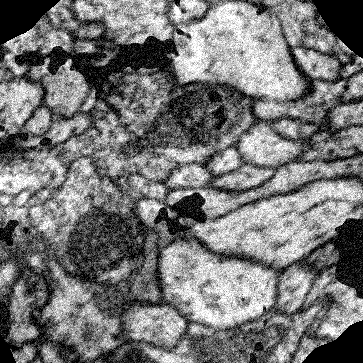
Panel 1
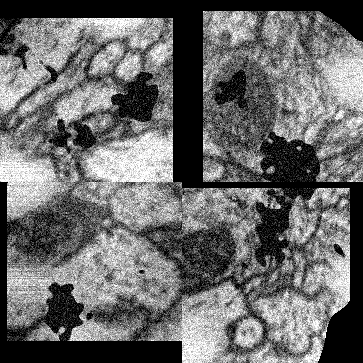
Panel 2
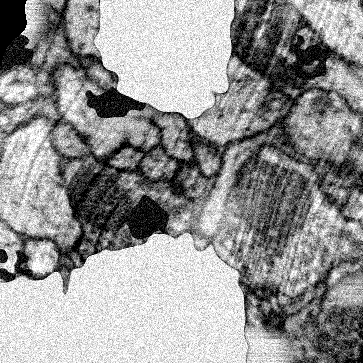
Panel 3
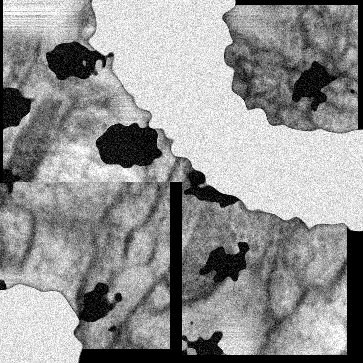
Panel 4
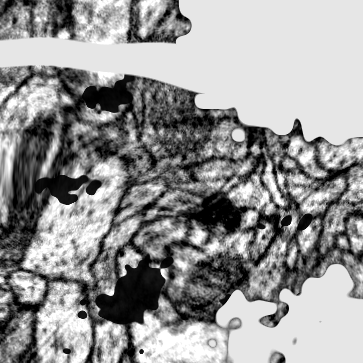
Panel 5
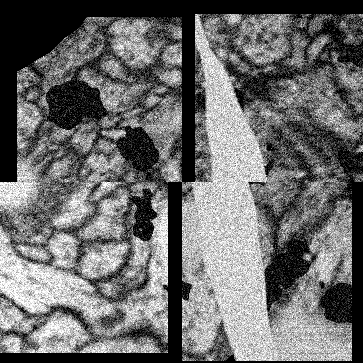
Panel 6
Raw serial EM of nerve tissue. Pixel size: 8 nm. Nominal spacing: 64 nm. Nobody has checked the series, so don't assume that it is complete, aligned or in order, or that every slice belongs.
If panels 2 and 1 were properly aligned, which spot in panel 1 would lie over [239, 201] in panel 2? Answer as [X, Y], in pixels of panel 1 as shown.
[131, 149]

